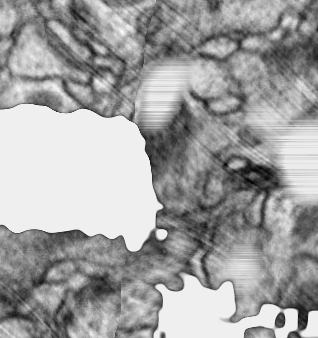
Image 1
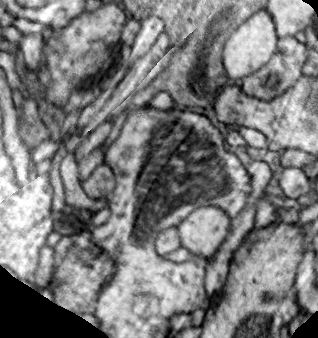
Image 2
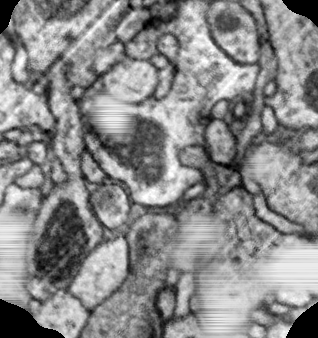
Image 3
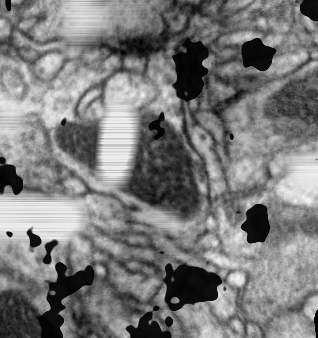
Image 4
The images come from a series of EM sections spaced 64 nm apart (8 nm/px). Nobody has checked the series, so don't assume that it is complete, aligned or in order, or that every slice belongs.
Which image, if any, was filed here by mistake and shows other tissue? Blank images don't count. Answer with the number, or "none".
none

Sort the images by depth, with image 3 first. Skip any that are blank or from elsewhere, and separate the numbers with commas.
3, 1, 2, 4

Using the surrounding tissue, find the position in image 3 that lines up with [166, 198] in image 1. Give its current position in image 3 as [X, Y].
[193, 184]

